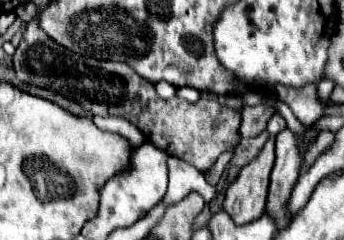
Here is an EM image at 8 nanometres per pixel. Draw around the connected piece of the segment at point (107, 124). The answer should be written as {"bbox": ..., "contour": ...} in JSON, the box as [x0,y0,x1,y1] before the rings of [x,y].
{"bbox":[93,116,139,144],"contour":[[[93,116],[93,122],[101,130],[117,132],[117,134],[125,136],[127,140],[131,140],[131,144],[139,144],[139,130],[133,124],[129,124],[125,118],[101,118],[101,116]]]}

